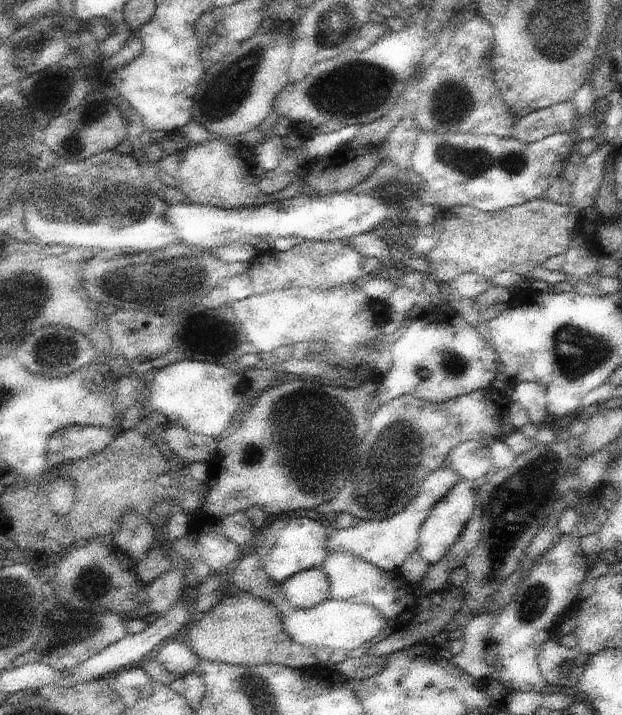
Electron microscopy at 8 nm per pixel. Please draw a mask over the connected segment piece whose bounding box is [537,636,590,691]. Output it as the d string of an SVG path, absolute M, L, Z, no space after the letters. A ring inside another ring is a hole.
M556 636L550 637L539 650L537 663L542 676L552 690L564 689L572 691L577 686L579 676L590 658L587 652L582 652L577 646L566 647ZM567 660L574 660L574 668L564 677L560 674L560 666Z

